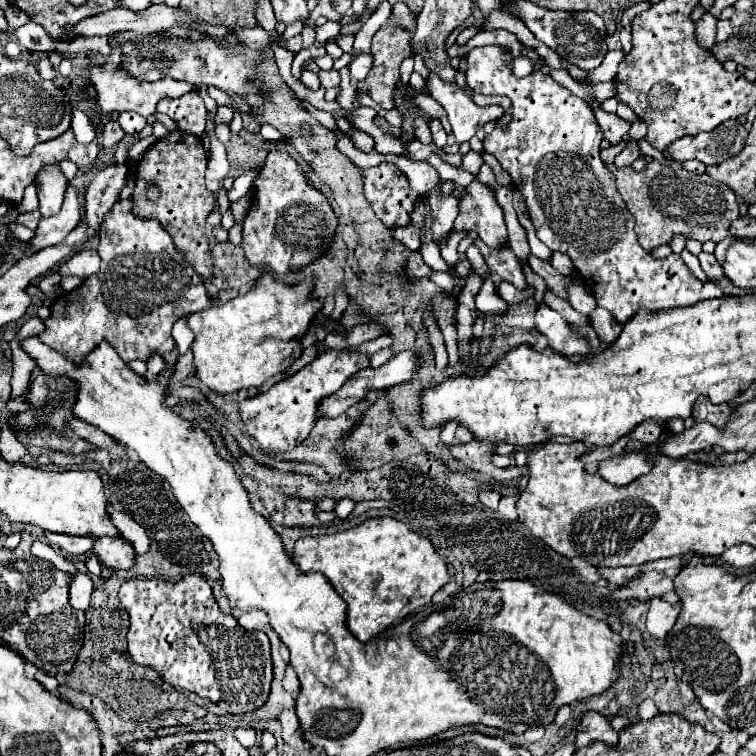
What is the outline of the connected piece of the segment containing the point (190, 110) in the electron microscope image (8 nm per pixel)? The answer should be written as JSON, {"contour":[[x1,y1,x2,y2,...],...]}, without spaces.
{"contour":[[191,91,181,99,163,99,159,101,157,111,175,119,179,123,179,129,183,129,185,133,201,137,201,133,205,131,207,109,197,91]]}

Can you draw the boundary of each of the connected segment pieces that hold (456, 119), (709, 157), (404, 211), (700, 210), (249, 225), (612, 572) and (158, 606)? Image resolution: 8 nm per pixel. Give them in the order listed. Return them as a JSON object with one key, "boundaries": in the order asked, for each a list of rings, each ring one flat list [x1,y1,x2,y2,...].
{"boundaries":[[[429,73,425,81,429,95,447,111,457,143,471,141,471,137,477,133,477,127,483,127,487,121,497,121,497,115,501,115,501,119,505,115,501,105,477,107,463,89,457,85,447,85,437,73]],[[731,119,721,123,711,133,699,133,695,137,681,137,669,147,669,155,677,161,697,159,705,165,719,165,723,159,733,157,745,145,747,129]],[[381,163,377,167,363,169,361,175,365,183,365,197,377,217,387,227,409,225,413,205,421,199,421,195,409,187,405,173,395,163]],[[651,161,649,169,635,171,633,167,609,167,617,179,617,189,623,195,629,211,635,215,635,233,639,235,641,247,651,253,659,245,669,243,677,233,697,239,701,243,719,243,729,235,729,225,739,217,739,203,735,193,709,177,707,173,695,175,685,169,673,169,659,161]],[[287,151,267,155,261,177,255,181,255,199,243,221,243,251,257,267,287,275,309,265,327,251,337,229,337,217,323,191,315,189,301,165]],[[619,567,619,569,599,569,601,577,605,577,609,583,625,585,629,579,639,575,639,567]],[[193,573,179,583,129,579,121,585,119,599,131,615,127,641,135,663,155,669,165,683,177,689,197,693,213,703,237,703,241,713,265,705,273,681,269,637,263,631,247,631,233,615,221,613,205,577]]]}

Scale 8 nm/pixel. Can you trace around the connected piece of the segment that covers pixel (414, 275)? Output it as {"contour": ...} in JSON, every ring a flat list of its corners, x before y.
{"contour":[[413,251,407,261,407,275,411,279,423,279,423,277,429,277,429,273,431,273,431,269,423,263,419,251]]}

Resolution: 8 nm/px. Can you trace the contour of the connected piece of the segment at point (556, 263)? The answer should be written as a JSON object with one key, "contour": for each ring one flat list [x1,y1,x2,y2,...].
{"contour":[[553,253,553,259,549,261,557,273,561,275,571,275,573,273,573,265,571,265,571,259,563,253]]}

